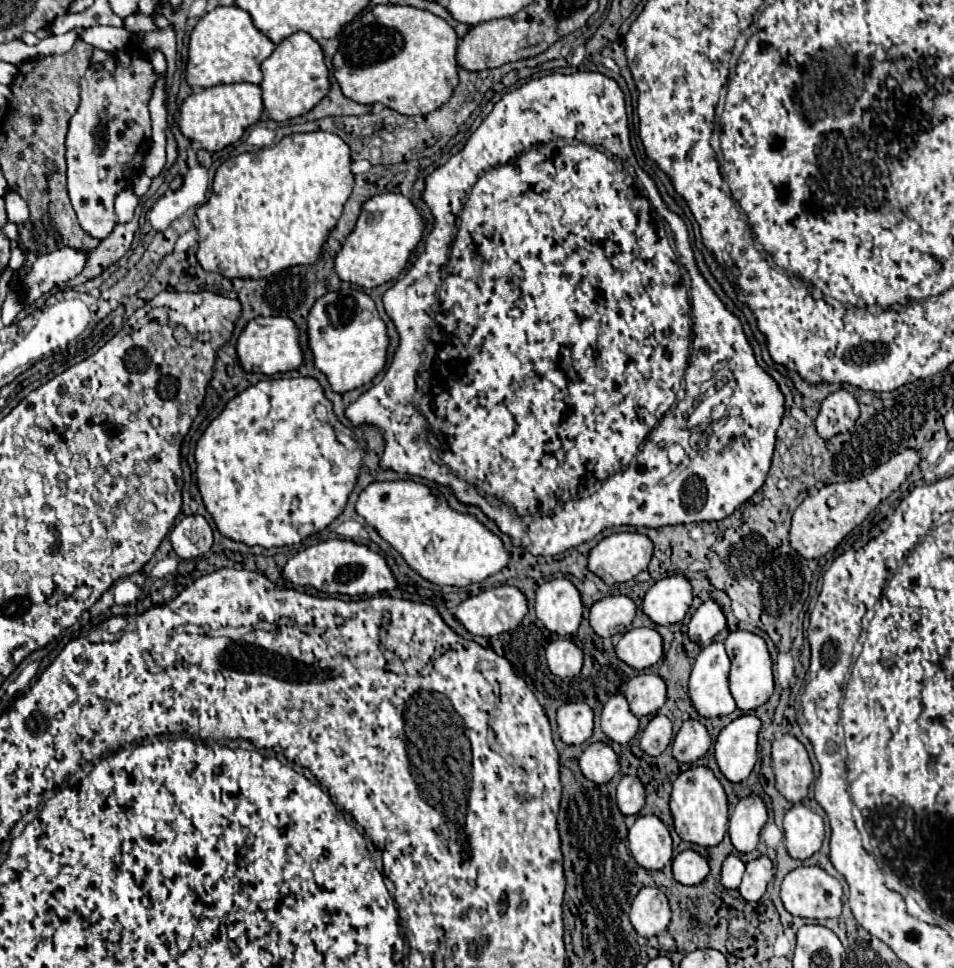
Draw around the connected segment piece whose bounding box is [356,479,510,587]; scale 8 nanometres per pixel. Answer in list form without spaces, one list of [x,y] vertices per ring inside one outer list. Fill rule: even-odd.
[[[382,481],[370,483],[358,497],[356,511],[402,553],[406,563],[424,579],[436,585],[464,587],[478,583],[508,565],[510,555],[498,535],[488,531],[474,515],[450,509],[430,487],[416,481]]]

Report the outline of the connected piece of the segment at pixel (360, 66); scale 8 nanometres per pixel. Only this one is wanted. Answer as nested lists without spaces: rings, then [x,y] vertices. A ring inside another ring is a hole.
[[[392,3],[376,5],[358,15],[350,25],[346,25],[344,33],[340,33],[338,39],[340,47],[332,59],[334,77],[340,83],[342,93],[356,103],[382,103],[402,115],[426,115],[442,107],[452,97],[454,87],[458,85],[458,35],[448,21],[430,11]]]

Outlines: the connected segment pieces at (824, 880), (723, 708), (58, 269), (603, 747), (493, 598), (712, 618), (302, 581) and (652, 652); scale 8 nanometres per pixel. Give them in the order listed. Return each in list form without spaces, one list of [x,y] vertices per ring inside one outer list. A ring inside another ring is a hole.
[[[802,865],[802,867],[790,871],[784,877],[782,891],[780,891],[786,911],[792,915],[798,915],[798,917],[808,917],[808,919],[838,917],[842,913],[842,895],[844,895],[844,891],[842,891],[842,885],[838,883],[838,879],[828,875],[818,865],[812,865],[812,867]]]
[[[712,641],[696,657],[688,695],[702,717],[730,715],[736,709],[736,701],[728,689],[730,657],[726,655],[722,641]]]
[[[62,247],[52,253],[40,255],[32,265],[32,271],[24,277],[22,289],[26,293],[26,305],[48,293],[56,285],[64,285],[82,273],[90,253],[72,247]]]
[[[592,743],[580,757],[580,769],[594,783],[608,783],[620,771],[618,753],[606,743]]]
[[[500,585],[500,587],[482,591],[480,595],[462,601],[454,615],[472,635],[494,637],[494,635],[500,635],[504,631],[516,629],[526,613],[528,613],[528,601],[526,601],[524,593],[514,585]]]
[[[714,599],[702,603],[688,623],[688,635],[696,643],[710,643],[720,631],[726,629],[726,615],[722,605]]]
[[[330,539],[298,551],[292,559],[288,559],[284,577],[294,585],[310,585],[322,593],[340,593],[350,597],[376,595],[382,591],[392,591],[398,585],[380,553],[348,539]]]
[[[638,627],[624,633],[616,647],[618,659],[628,663],[634,669],[646,669],[660,661],[662,649],[662,635],[650,627]]]

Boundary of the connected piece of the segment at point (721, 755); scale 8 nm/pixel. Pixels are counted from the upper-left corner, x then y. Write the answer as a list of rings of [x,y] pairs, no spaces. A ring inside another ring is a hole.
[[[740,715],[726,725],[716,739],[716,761],[724,777],[732,783],[748,779],[758,761],[758,731],[760,719],[756,715]]]

